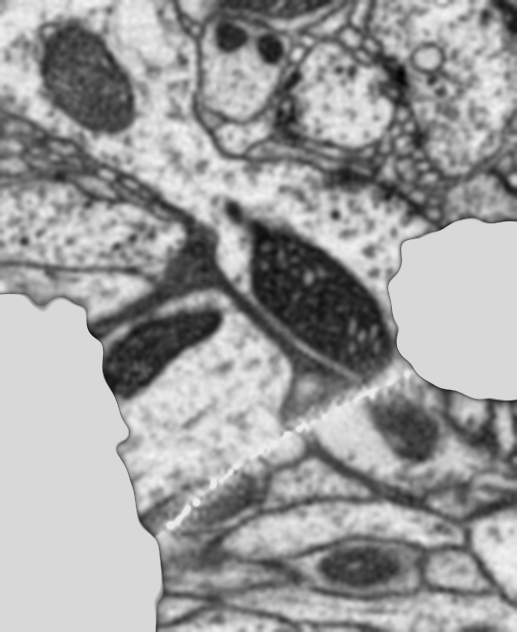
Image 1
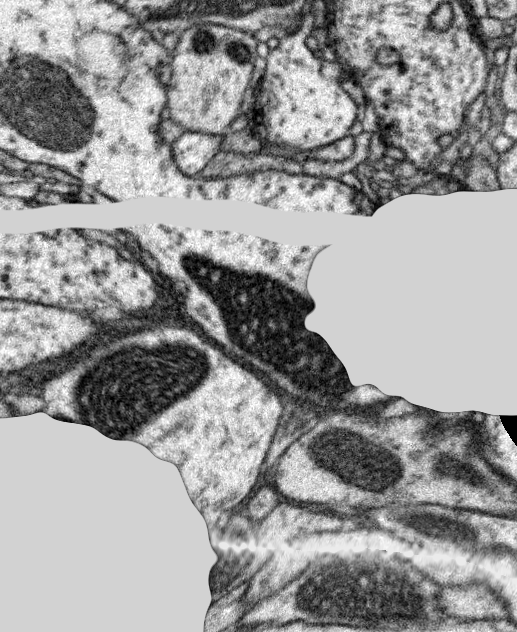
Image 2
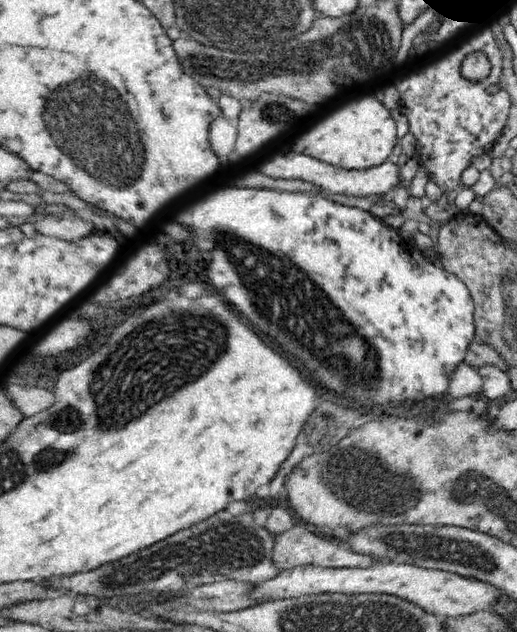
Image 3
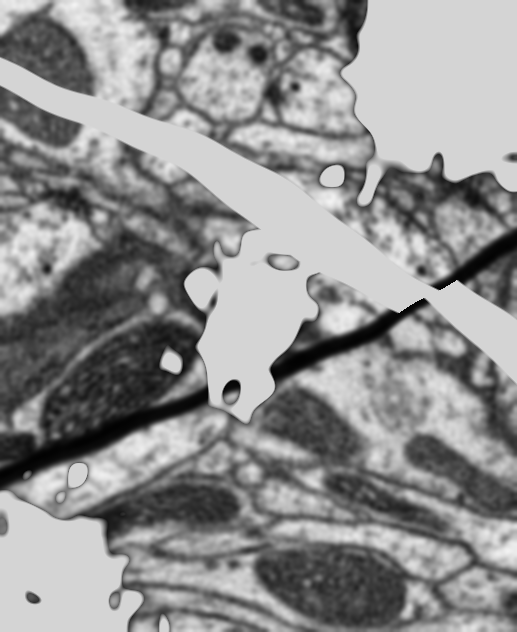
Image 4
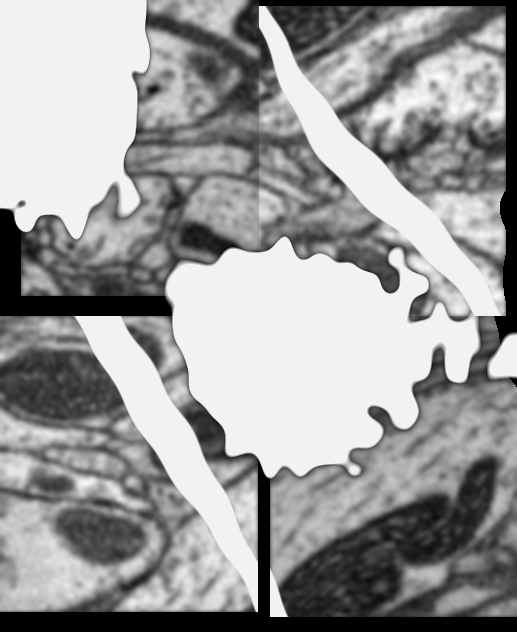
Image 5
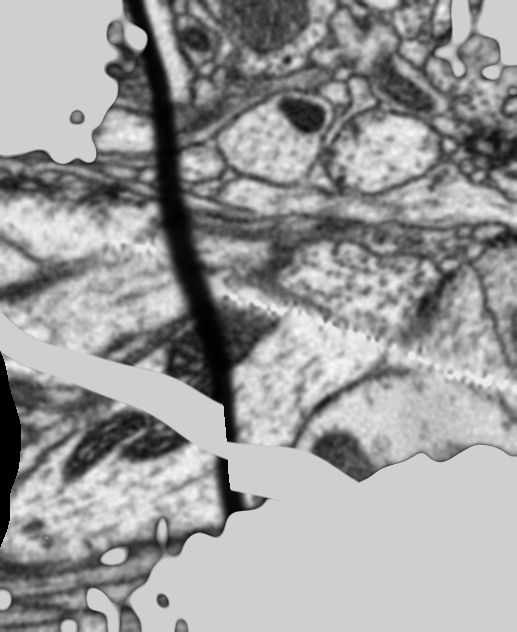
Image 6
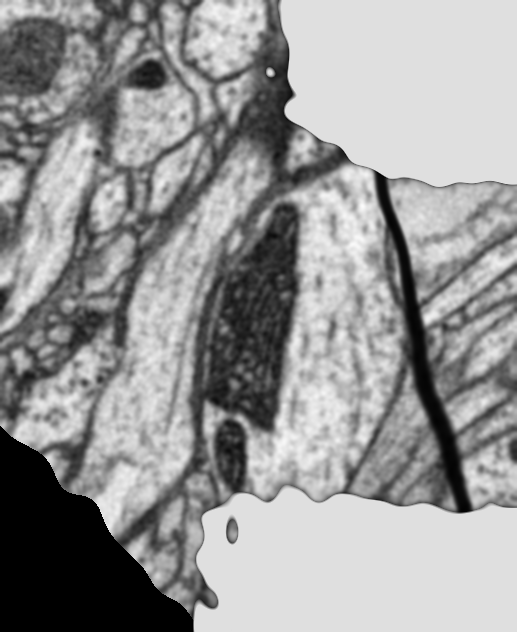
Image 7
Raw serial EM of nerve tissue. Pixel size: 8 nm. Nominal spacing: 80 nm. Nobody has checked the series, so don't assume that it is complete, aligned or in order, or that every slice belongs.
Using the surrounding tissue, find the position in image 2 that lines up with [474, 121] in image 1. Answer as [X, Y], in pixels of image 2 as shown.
[433, 120]

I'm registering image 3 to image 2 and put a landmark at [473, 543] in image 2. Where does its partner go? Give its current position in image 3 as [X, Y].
[486, 568]

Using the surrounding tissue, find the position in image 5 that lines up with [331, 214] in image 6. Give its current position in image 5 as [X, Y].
[156, 147]

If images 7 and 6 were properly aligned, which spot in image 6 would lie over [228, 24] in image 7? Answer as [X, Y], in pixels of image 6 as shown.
[399, 152]

